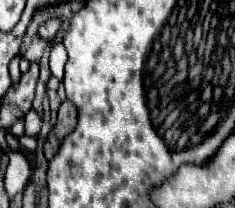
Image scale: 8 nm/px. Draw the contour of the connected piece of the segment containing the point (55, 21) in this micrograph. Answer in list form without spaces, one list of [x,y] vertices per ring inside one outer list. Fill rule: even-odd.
[[[57,16],[49,18],[47,22],[43,22],[43,24],[39,26],[39,38],[41,38],[41,40],[49,40],[49,36],[55,36],[55,32],[59,30],[59,26],[61,26],[61,20],[59,20]]]

